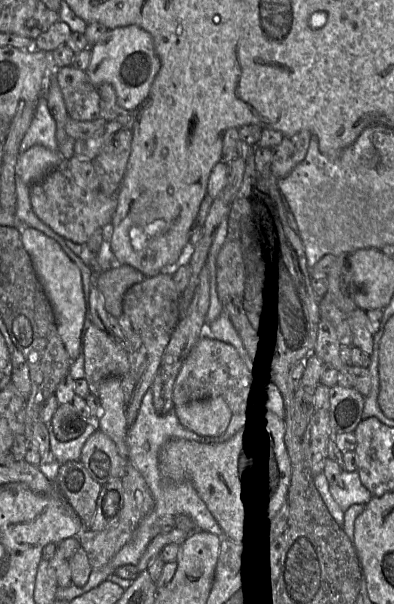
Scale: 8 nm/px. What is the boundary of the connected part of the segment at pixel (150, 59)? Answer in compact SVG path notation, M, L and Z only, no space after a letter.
M136 25L118 27L108 30L100 41L89 48L91 59L86 74L90 82L97 88L104 83L110 84L116 92L118 105L136 111L148 97L161 67L152 36Z

